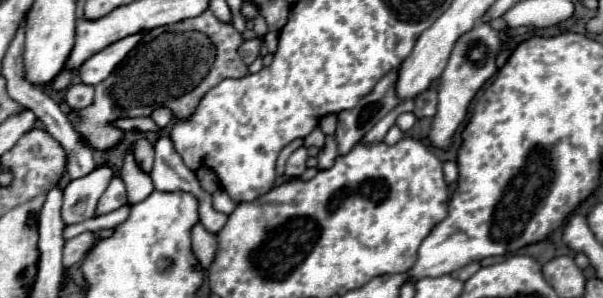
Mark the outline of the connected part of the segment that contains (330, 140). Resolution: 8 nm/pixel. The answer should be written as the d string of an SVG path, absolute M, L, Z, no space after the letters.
M326 137L326 147L320 149L318 153L318 169L330 169L334 165L338 157L338 149L336 149L336 139L334 137Z

